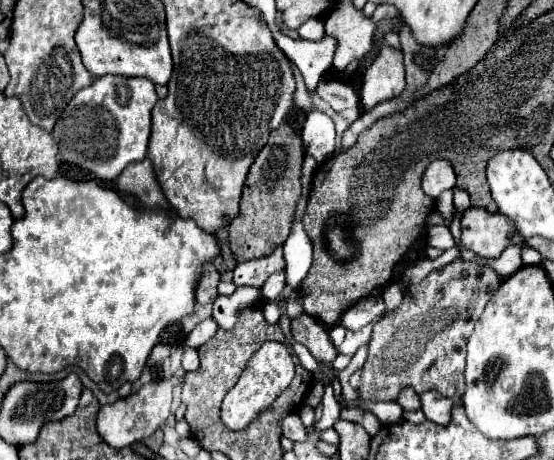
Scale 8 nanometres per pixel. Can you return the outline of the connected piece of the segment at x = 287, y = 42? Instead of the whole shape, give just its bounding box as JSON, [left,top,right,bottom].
[274,35,337,93]

